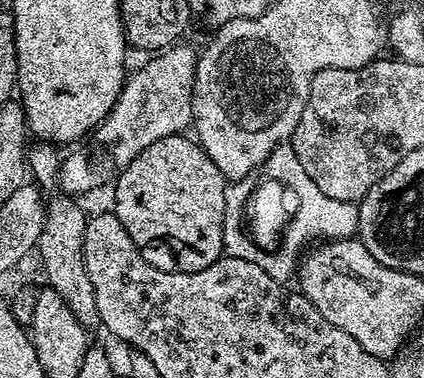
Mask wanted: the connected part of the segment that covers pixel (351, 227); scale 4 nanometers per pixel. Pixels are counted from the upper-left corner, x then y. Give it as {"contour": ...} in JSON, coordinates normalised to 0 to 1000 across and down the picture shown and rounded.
{"contour":[[[792,532],[790,537],[774,537],[774,579],[764,579],[764,587],[748,585],[745,590],[731,590],[724,577],[717,574],[677,579],[667,587],[667,598],[651,601],[651,611],[660,619],[665,635],[665,651],[656,664],[660,685],[642,685],[651,680],[625,680],[625,664],[608,653],[606,635],[594,622],[592,608],[575,606],[575,611],[564,611],[561,603],[547,598],[550,595],[531,598],[528,606],[528,675],[535,677],[535,683],[578,685],[592,696],[611,696],[616,712],[627,722],[637,722],[637,733],[663,743],[679,743],[686,728],[691,735],[691,730],[700,725],[712,667],[738,638],[833,630],[833,624],[842,619],[849,598],[849,553],[837,537],[800,537]]]}

